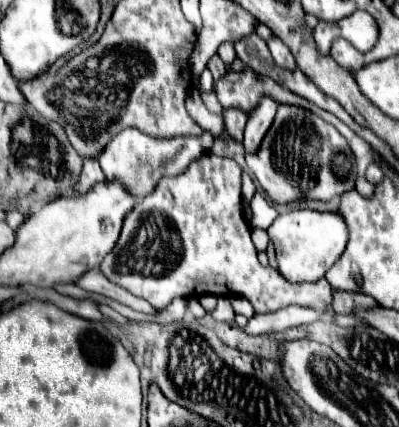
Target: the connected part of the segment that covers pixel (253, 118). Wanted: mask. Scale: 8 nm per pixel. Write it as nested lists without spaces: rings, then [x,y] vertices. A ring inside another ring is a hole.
[[[264,97],[260,101],[260,105],[248,115],[248,123],[246,123],[246,131],[244,131],[244,149],[246,153],[256,153],[260,149],[260,143],[266,135],[266,131],[270,129],[274,115],[276,115],[276,103],[268,97]]]

